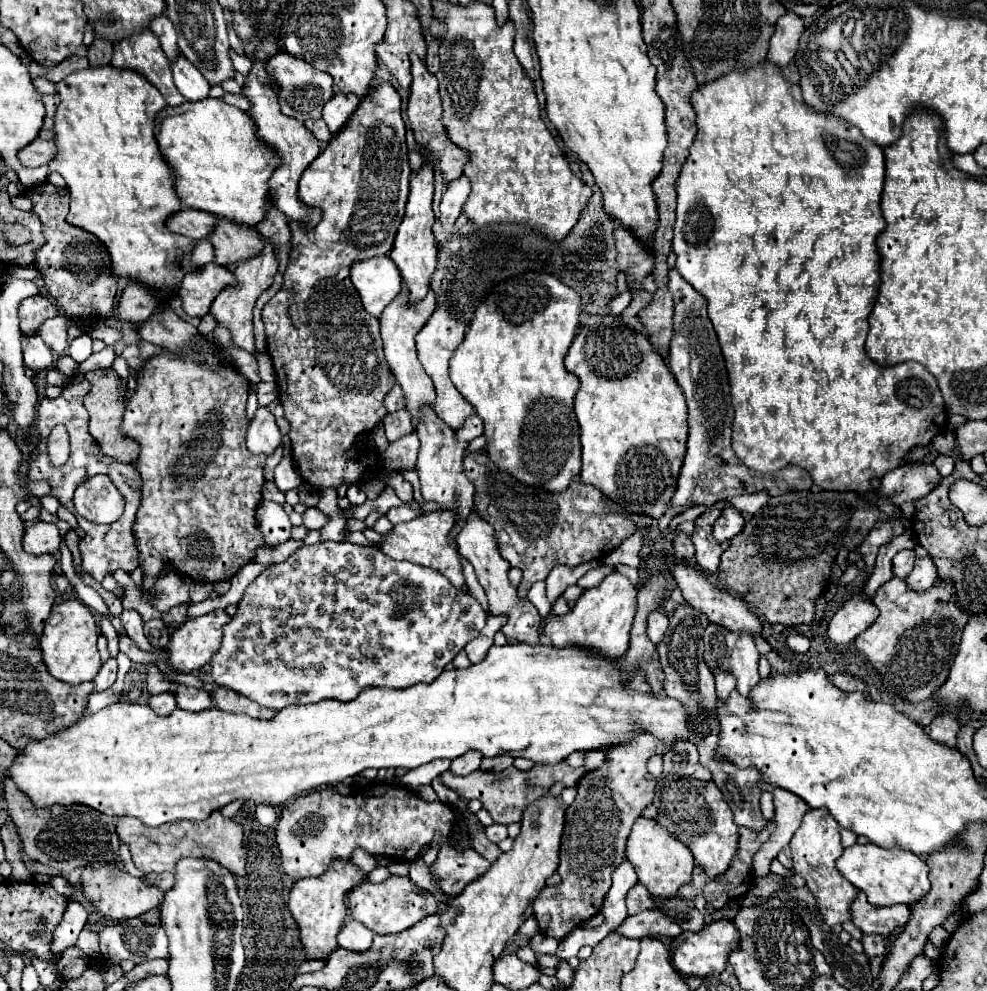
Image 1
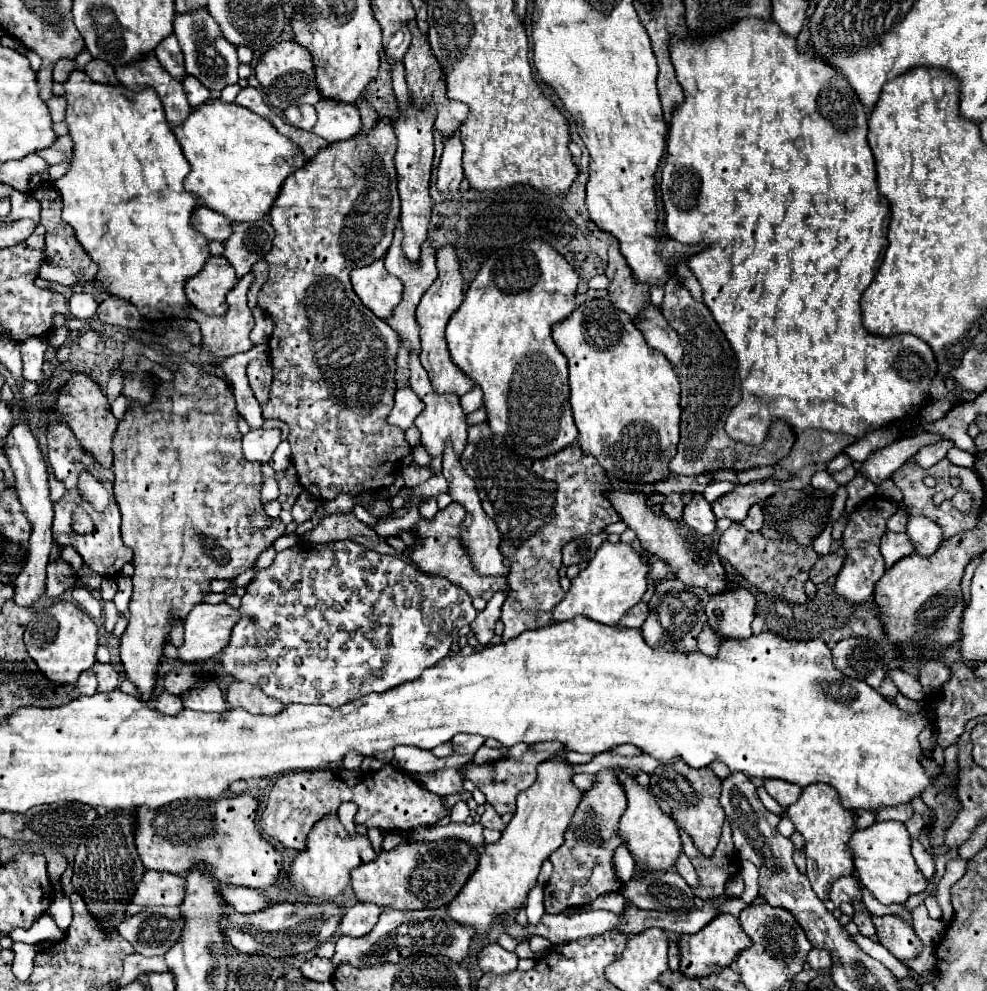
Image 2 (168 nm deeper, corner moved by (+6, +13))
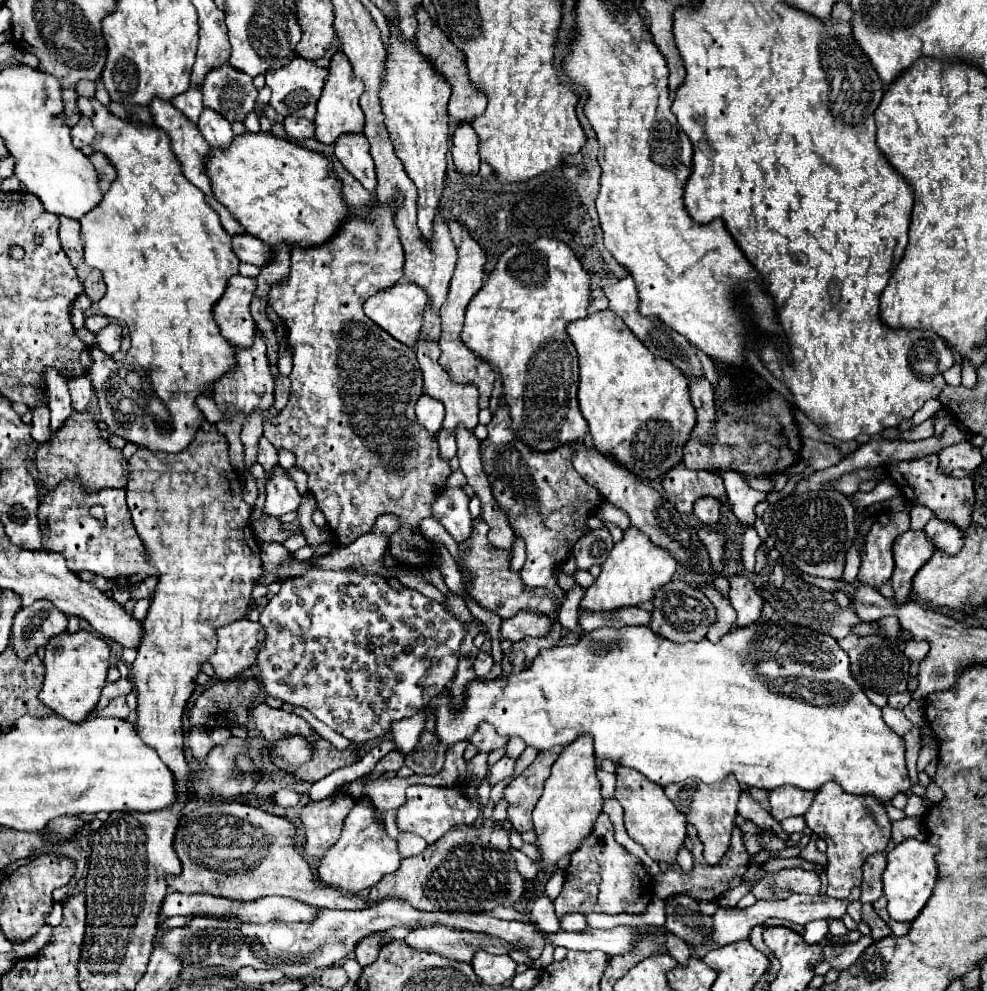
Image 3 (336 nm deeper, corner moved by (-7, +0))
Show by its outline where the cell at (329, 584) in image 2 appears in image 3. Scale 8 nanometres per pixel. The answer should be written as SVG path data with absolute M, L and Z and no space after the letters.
M308 568L308 572L304 576L298 578L288 578L282 580L280 584L280 592L266 604L266 608L260 614L260 624L266 630L266 640L262 642L262 646L258 648L258 656L256 656L256 668L260 672L260 684L266 696L278 698L288 706L302 706L306 710L310 710L320 722L324 722L326 726L330 726L334 732L342 734L344 738L352 740L352 742L366 742L366 740L374 740L374 738L384 738L390 730L390 720L402 720L408 718L412 714L416 714L420 708L424 708L436 694L440 694L448 682L454 678L456 674L456 666L458 666L458 656L460 656L460 644L464 640L464 636L472 630L478 630L480 626L484 626L478 618L474 618L472 622L464 624L458 616L454 616L448 608L444 608L442 604L438 604L436 600L420 594L418 590L412 588L392 588L388 584L388 580L380 574L360 574L356 568L346 568L346 570L322 570L322 568Z

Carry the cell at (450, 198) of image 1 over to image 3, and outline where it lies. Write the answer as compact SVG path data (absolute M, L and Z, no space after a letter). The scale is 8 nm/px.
M468 122L458 124L452 138L452 158L458 174L474 176L478 174L480 158L478 158L478 134L472 130Z

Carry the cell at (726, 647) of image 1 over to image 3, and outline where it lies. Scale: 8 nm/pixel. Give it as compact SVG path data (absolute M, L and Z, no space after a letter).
M728 576L728 580L730 580L728 600L738 614L736 626L752 626L754 622L758 622L762 614L764 606L762 596L754 588L754 584L744 576Z

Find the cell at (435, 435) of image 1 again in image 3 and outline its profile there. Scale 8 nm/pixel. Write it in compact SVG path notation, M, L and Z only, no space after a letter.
M420 342L420 346L416 348L416 356L418 356L418 362L420 362L420 370L424 374L424 392L430 398L440 400L446 406L446 416L444 416L444 422L442 422L442 428L448 430L448 432L454 432L462 424L468 430L474 430L476 424L478 424L478 412L480 412L476 386L456 384L456 382L450 380L448 372L438 364L438 356L440 356L438 344L434 344L434 342Z

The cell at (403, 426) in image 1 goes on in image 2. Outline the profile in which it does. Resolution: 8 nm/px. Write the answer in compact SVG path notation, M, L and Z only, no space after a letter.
M399 387L395 393L395 405L389 415L389 423L401 429L413 427L415 417L423 411L423 401L409 387Z

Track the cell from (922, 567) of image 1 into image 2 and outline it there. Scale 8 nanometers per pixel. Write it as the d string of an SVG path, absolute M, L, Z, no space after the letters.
M909 515L907 521L907 533L915 545L915 551L919 555L931 555L943 541L943 529L935 523L929 521L927 517L917 517Z

